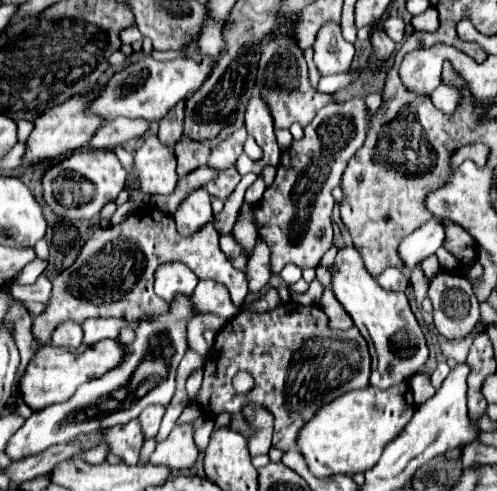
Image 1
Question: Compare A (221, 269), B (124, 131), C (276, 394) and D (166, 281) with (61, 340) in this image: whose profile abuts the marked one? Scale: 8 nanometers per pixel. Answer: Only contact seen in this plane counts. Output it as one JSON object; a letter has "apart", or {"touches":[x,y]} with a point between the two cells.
{"A":{"touches":[61,324]},"B":"apart","C":"apart","D":"apart"}

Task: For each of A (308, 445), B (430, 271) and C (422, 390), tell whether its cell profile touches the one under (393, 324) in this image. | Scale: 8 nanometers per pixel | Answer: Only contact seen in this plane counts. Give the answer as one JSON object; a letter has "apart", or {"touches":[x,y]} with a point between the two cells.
{"A":{"touches":[389,386]},"B":"apart","C":{"touches":[414,374]}}

